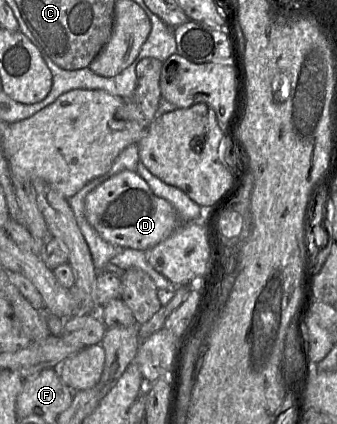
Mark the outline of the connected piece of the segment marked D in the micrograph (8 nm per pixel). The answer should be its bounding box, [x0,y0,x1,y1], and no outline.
[85,170,181,251]

